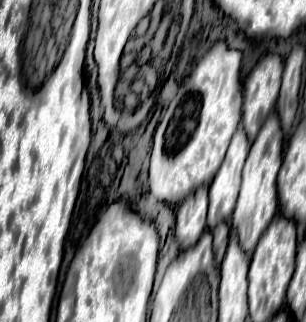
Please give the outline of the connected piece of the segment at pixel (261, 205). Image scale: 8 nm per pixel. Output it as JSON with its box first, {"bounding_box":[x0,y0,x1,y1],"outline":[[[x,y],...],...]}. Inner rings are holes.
{"bounding_box":[231,113,283,253],"outline":[[[269,113],[269,117],[265,119],[265,125],[261,125],[261,133],[257,133],[255,141],[251,143],[245,167],[243,167],[243,181],[241,181],[241,191],[239,191],[239,199],[235,205],[235,213],[231,217],[231,225],[237,227],[239,233],[239,241],[245,253],[253,253],[257,239],[261,237],[261,233],[267,229],[269,221],[273,219],[273,215],[277,213],[277,173],[283,161],[283,131],[281,131],[281,123],[277,113]]]}

